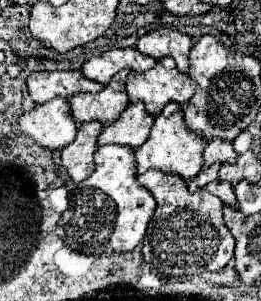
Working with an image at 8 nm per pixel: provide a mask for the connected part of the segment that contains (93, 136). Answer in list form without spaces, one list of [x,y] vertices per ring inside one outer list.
[[[95,120],[81,124],[77,130],[77,138],[63,148],[61,164],[67,168],[73,182],[83,182],[91,176],[91,170],[95,170],[93,154],[97,150],[97,138],[101,134],[101,128],[103,124]]]

